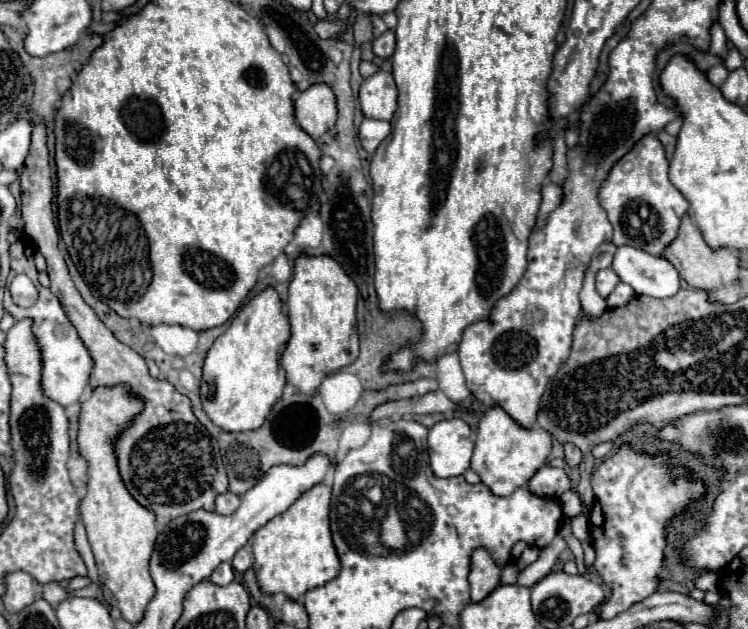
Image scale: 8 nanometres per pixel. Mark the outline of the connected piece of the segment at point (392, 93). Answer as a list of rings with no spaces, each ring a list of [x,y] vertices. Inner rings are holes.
[[[378,71],[360,85],[360,107],[368,119],[390,121],[396,111],[396,85],[392,73]]]

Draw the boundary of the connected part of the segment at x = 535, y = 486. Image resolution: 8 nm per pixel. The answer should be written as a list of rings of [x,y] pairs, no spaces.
[[[544,465],[534,473],[534,477],[526,485],[530,493],[538,497],[558,497],[570,489],[570,479],[566,477],[564,469],[554,469]]]

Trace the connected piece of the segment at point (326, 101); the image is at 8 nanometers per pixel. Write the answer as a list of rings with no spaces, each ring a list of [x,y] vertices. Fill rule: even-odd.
[[[312,85],[300,93],[294,103],[296,123],[312,137],[318,139],[336,123],[336,99],[328,85]]]

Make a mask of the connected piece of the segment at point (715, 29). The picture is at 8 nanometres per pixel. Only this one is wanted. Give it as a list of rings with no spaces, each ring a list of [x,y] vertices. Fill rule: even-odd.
[[[714,19],[712,29],[710,29],[710,53],[720,55],[722,59],[724,59],[726,53],[728,53],[728,39],[726,39],[722,27],[718,25],[718,19]]]

